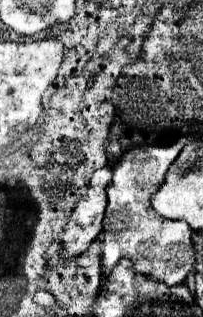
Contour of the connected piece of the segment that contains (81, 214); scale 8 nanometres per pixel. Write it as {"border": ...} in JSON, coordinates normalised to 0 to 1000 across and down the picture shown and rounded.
{"border":[[[512,524],[483,530],[453,549],[443,568],[443,593],[424,606],[424,618],[394,625],[394,637],[365,650],[325,726],[305,738],[305,763],[315,763],[315,808],[355,814],[404,801],[443,763],[493,738],[502,726],[502,688],[512,688],[512,662],[532,644],[522,625],[522,593],[552,574],[552,530]]]}

